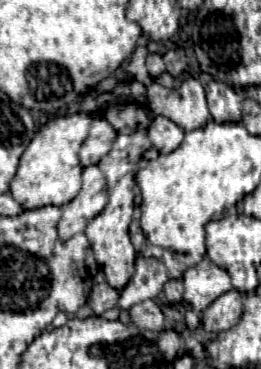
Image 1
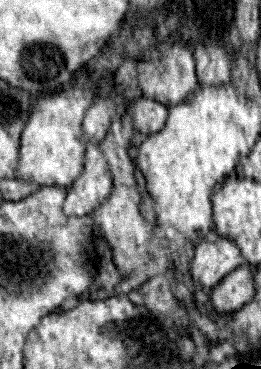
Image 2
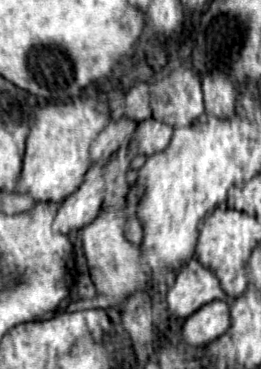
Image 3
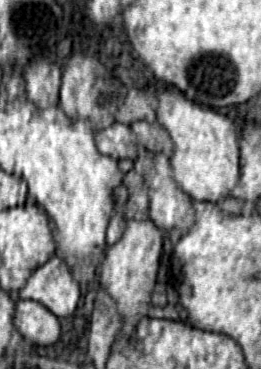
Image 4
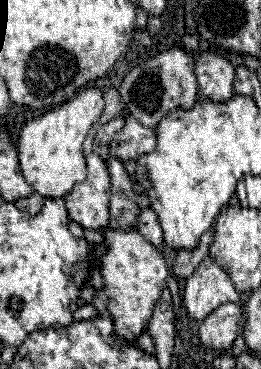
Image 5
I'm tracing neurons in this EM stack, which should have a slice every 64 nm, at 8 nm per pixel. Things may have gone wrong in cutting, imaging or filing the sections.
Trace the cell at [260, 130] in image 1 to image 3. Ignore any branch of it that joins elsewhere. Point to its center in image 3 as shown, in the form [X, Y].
[247, 104]

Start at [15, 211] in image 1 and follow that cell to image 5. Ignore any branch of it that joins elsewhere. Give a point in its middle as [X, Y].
[31, 206]

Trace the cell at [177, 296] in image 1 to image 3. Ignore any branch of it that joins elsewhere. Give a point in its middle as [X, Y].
[164, 279]

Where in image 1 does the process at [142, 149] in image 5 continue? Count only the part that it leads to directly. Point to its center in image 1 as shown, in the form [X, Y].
[167, 136]

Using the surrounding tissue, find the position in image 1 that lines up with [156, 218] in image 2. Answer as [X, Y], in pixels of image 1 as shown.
[145, 236]

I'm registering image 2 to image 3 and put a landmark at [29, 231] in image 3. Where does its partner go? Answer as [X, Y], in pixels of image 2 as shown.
[40, 214]

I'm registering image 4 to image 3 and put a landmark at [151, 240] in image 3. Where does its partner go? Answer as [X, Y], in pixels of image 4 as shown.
[99, 238]

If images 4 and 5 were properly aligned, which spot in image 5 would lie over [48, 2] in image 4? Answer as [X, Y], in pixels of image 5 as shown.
[207, 2]

